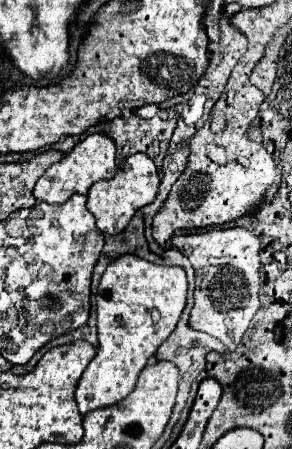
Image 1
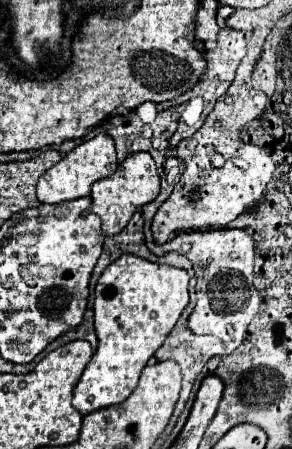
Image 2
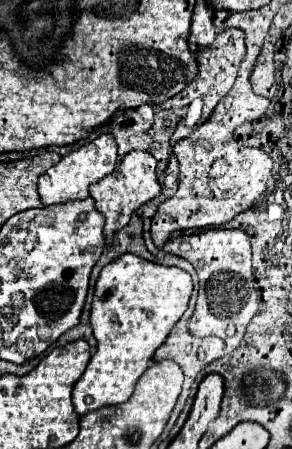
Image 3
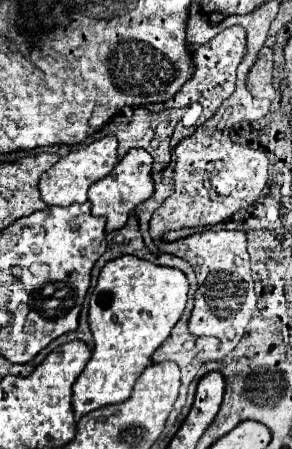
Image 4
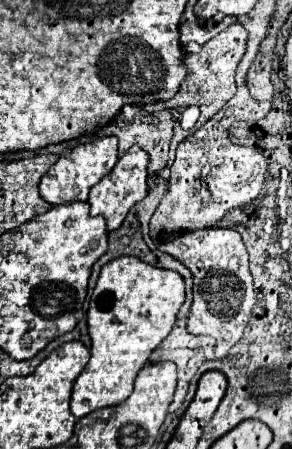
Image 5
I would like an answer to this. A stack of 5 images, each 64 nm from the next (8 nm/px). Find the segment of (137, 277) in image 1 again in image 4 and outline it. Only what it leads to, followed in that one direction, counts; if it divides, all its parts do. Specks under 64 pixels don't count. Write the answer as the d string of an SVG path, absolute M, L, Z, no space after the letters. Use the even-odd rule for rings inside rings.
M120 256L102 268L88 312L88 324L94 336L92 358L74 382L72 410L76 420L100 406L118 404L130 398L134 382L144 368L152 364L152 352L180 320L186 298L186 274L176 268L156 266L136 256Z

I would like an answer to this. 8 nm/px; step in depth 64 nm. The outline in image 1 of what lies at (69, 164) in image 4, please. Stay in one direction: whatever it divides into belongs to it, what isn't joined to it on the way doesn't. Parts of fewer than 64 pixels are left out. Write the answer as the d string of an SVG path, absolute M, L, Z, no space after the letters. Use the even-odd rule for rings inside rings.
M92 134L74 146L70 154L66 154L60 162L52 164L36 182L34 196L38 202L48 204L64 204L72 194L86 194L90 186L98 180L108 180L116 174L116 146L114 140L106 134Z

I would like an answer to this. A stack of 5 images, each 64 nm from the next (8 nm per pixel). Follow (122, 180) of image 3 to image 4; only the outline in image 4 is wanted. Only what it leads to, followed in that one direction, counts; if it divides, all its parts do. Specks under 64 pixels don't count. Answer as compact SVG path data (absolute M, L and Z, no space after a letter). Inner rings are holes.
M132 148L112 170L110 176L102 178L100 182L92 184L88 190L88 200L92 202L92 214L94 216L104 216L108 220L106 230L118 230L126 224L128 214L134 210L134 206L142 204L148 200L154 192L154 182L152 182L152 156L142 150L142 148Z

